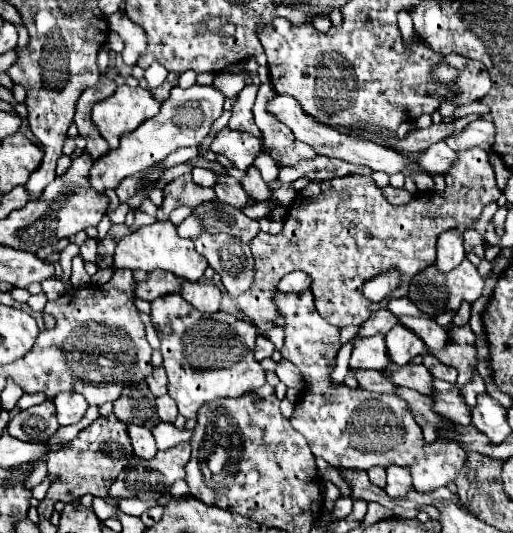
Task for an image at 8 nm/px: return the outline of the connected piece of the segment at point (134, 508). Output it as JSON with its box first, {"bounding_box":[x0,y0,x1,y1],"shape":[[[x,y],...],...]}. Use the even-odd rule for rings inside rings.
{"bounding_box":[119,498,157,517],"shape":[[[126,498],[119,502],[119,509],[128,514],[133,515],[136,517],[141,516],[147,508],[150,508],[154,504],[156,504],[157,501],[141,501],[138,498]]]}

